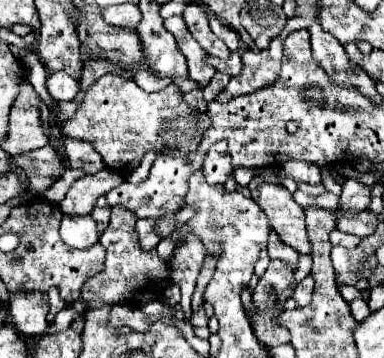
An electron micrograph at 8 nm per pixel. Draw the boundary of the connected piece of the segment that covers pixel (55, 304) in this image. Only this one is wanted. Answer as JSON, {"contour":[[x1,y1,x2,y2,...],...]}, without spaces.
{"contour":[[54,287,48,291,48,307,50,307,48,317,46,317,48,323,52,323,54,317,56,317,56,313,66,307,66,303,62,303,62,299,60,299,60,295,58,295,58,289,54,289]]}

